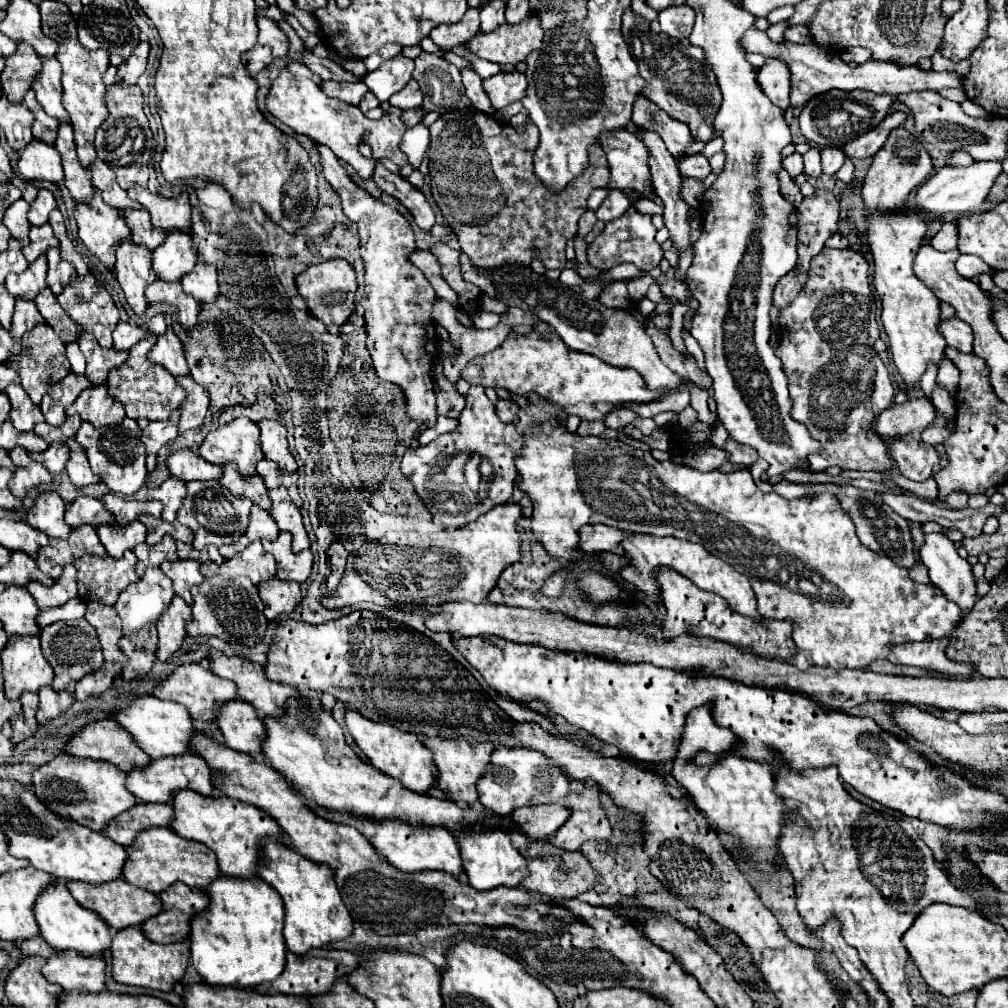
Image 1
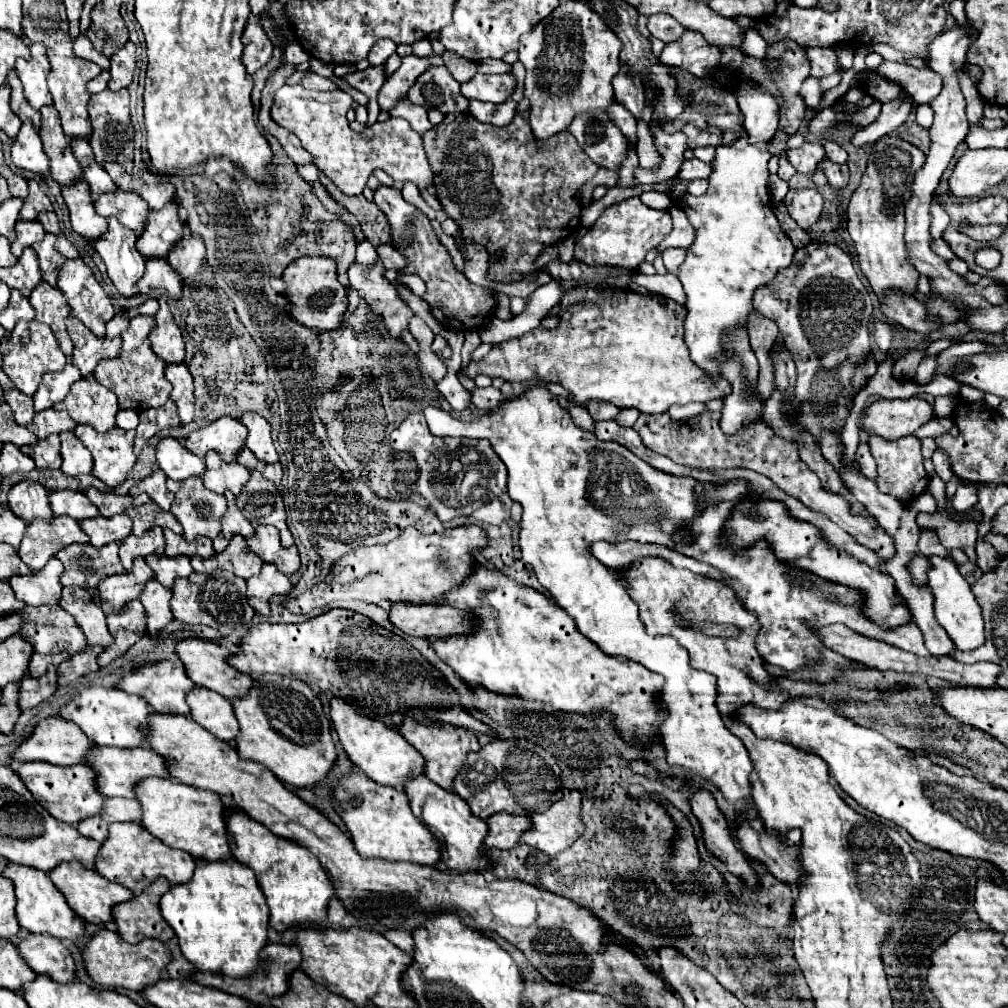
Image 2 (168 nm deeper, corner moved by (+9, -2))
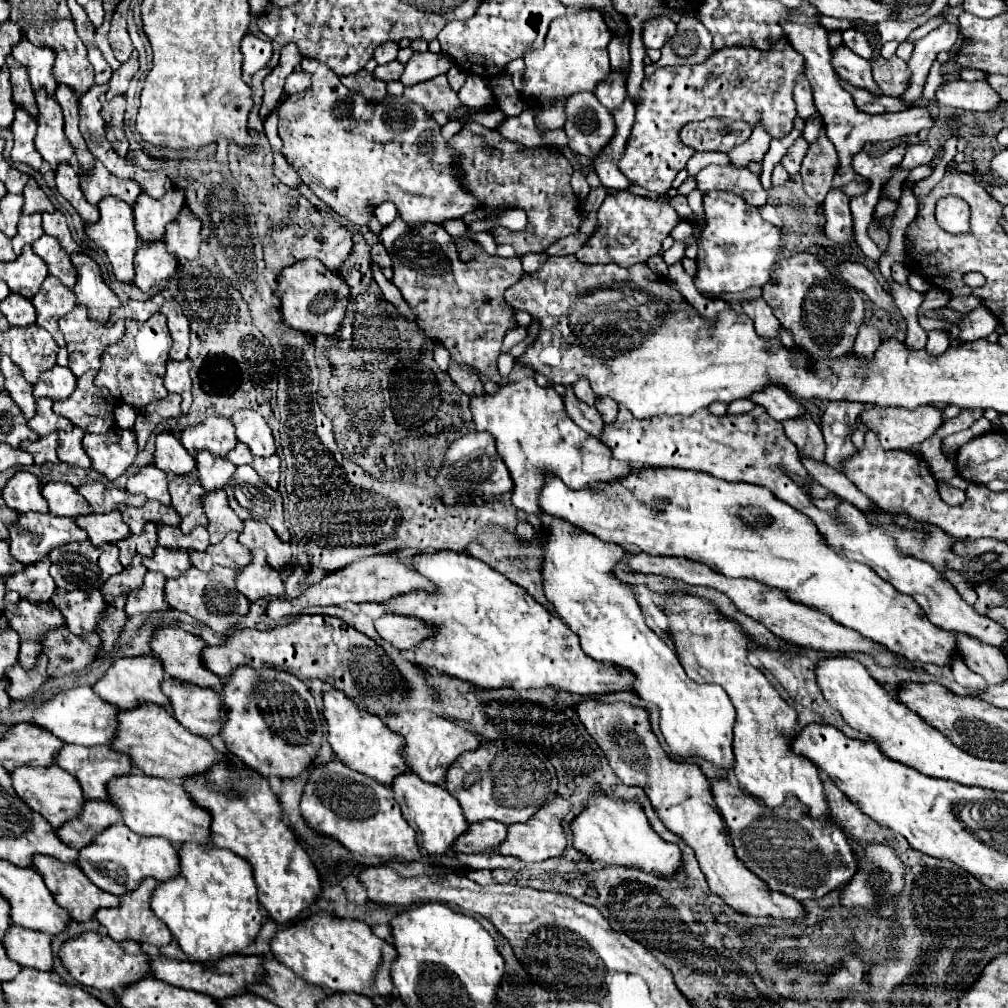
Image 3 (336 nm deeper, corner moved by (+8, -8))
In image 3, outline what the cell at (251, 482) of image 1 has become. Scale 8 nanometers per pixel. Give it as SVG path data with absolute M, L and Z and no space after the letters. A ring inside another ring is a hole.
M205 450L195 454L195 462L197 462L199 482L209 492L225 488L229 484L231 476L235 474L235 464L231 464L225 458L215 458L213 454L209 454Z

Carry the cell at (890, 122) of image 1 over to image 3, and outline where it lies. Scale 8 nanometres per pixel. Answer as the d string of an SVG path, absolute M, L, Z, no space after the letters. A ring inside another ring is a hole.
M943 22L939 28L929 32L925 38L915 42L913 56L907 62L911 76L909 76L905 92L899 96L903 104L913 106L919 102L927 74L929 74L929 68L935 62L937 54L941 50L951 50L957 44L957 40L959 40L959 28L955 24Z

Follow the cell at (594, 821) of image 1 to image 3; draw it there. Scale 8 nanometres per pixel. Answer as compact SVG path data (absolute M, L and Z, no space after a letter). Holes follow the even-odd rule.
M557 796L555 800L551 800L545 806L541 806L541 810L529 822L525 822L525 824L511 824L509 826L509 834L507 834L507 842L503 842L503 846L499 846L497 852L499 854L517 856L517 858L521 858L527 864L561 856L565 852L565 846L567 846L567 838L565 838L561 822L563 822L565 814L571 812L571 808L573 806L571 806L569 800Z

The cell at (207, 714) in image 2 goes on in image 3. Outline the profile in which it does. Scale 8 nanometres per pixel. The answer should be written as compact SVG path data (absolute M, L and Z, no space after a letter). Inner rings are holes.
M165 678L161 684L165 696L171 700L175 718L195 736L217 736L225 722L225 708L215 690L203 690L187 682Z

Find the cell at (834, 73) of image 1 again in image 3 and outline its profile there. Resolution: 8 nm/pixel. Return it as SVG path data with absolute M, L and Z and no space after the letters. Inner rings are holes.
M953 80L945 82L935 90L937 104L973 110L973 112L987 112L993 110L1001 98L997 92L987 84L987 80L979 82L965 82L965 80Z

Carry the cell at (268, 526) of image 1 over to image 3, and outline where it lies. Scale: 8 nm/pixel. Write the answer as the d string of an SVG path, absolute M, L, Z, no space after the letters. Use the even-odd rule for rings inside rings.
M215 490L209 492L203 498L203 508L205 514L209 518L209 536L211 536L211 544L219 544L227 532L235 530L235 532L243 532L243 522L237 518L237 514L231 510L229 502L227 502L227 494L225 490Z

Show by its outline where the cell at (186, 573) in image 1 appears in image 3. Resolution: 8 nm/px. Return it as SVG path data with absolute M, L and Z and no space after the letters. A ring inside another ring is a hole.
M157 546L153 558L143 558L143 566L151 572L161 572L165 578L177 578L191 568L191 558L185 550L167 550Z

